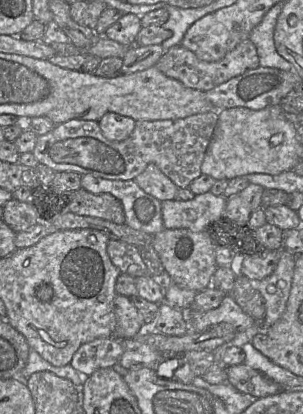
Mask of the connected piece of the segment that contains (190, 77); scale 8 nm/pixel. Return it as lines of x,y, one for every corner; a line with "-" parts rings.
248,38
229,51
221,60
215,62
199,59
192,51
183,47
181,44
174,45
163,53
155,66
163,74
178,80
184,86
206,92
233,77
242,75
247,70
256,69
260,65
257,49

